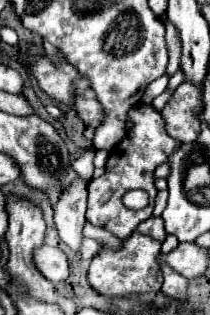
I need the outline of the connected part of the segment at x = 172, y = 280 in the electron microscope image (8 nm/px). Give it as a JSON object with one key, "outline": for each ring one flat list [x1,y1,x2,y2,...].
{"outline":[[162,267,162,275,164,275,164,285,162,285,164,295,174,297,174,299,186,297,186,285,188,285,188,279,186,277,178,275,170,267]]}

